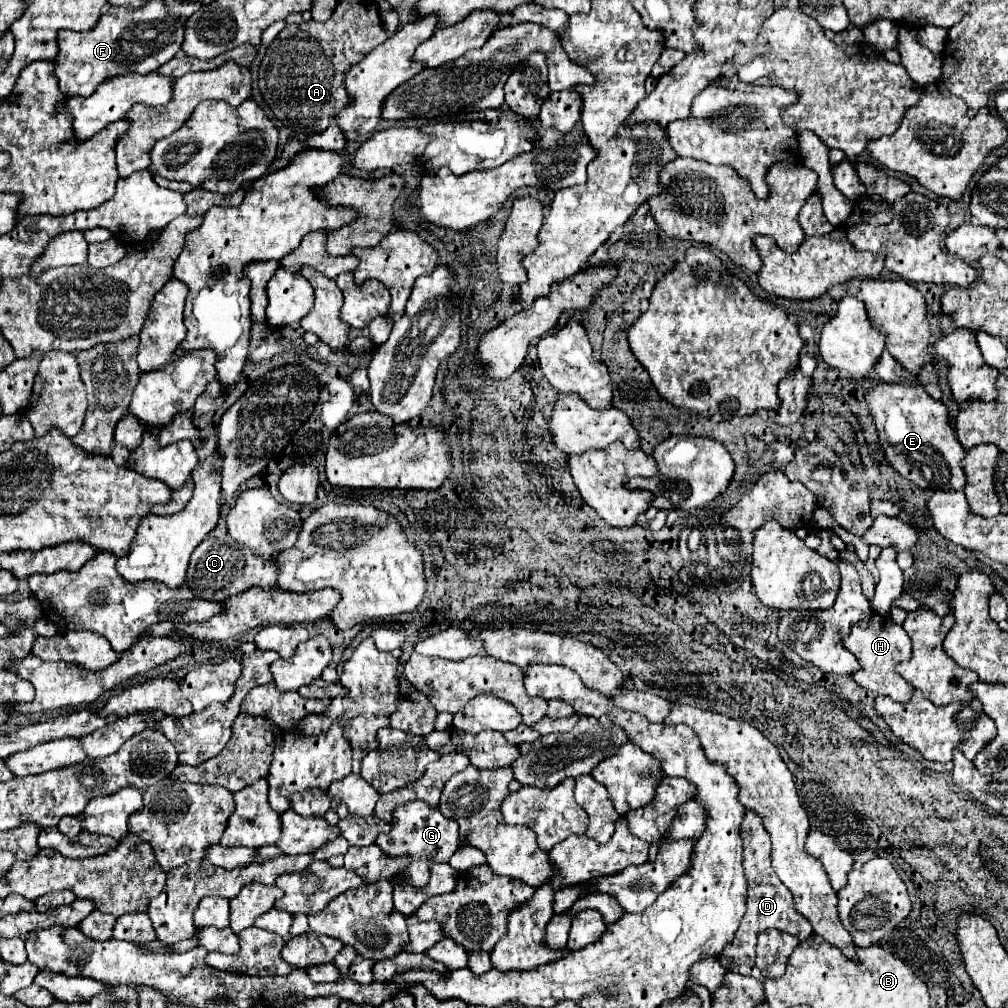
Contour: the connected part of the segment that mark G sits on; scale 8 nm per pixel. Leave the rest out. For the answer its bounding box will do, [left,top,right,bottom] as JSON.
[375,800,461,888]

